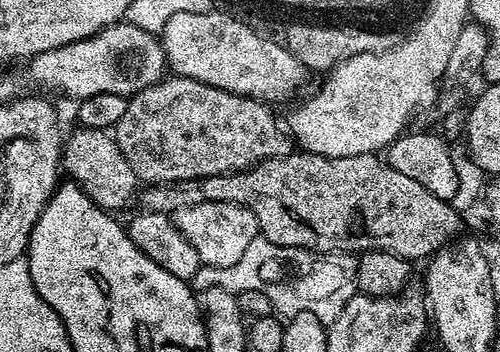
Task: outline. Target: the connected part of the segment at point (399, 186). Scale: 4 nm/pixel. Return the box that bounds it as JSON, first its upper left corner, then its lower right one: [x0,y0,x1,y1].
[137,152,464,260]

